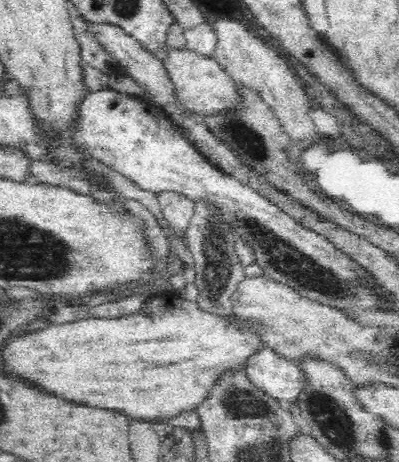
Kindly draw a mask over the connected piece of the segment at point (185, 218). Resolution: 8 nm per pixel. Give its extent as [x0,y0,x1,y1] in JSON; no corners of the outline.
[157,193,196,235]

